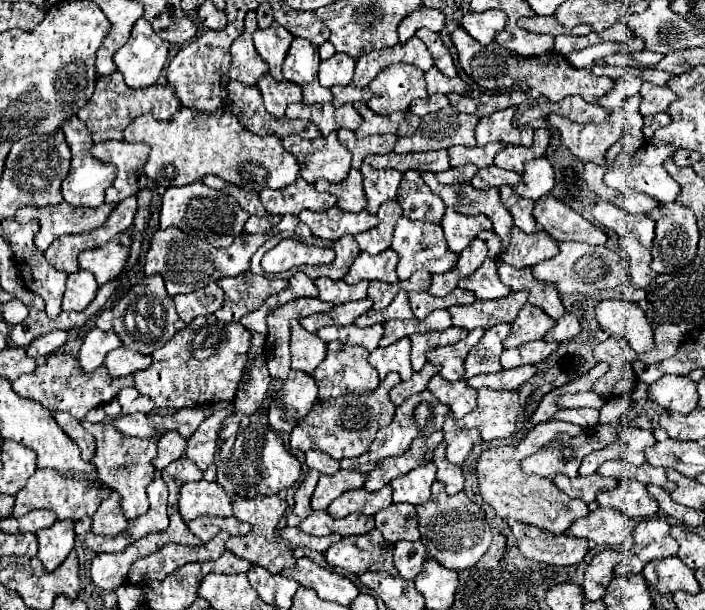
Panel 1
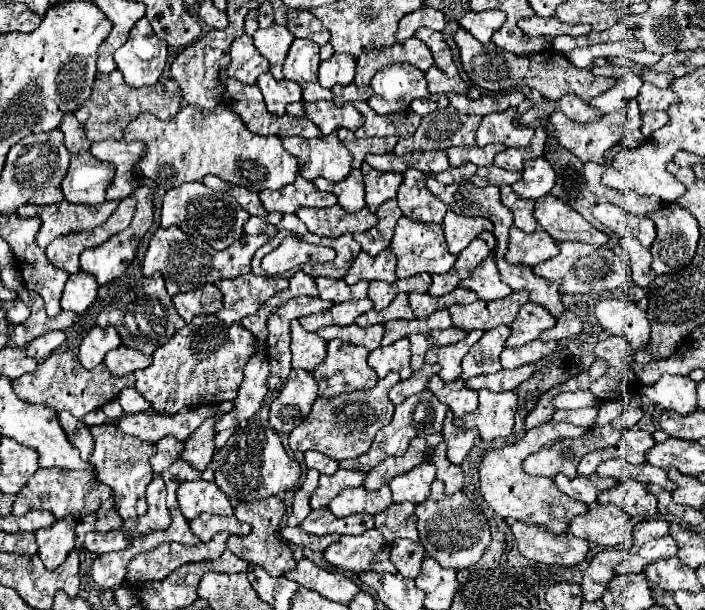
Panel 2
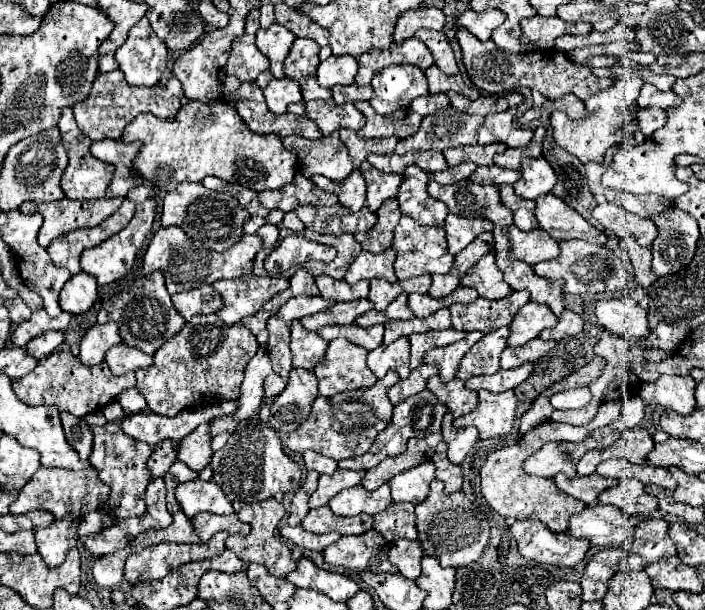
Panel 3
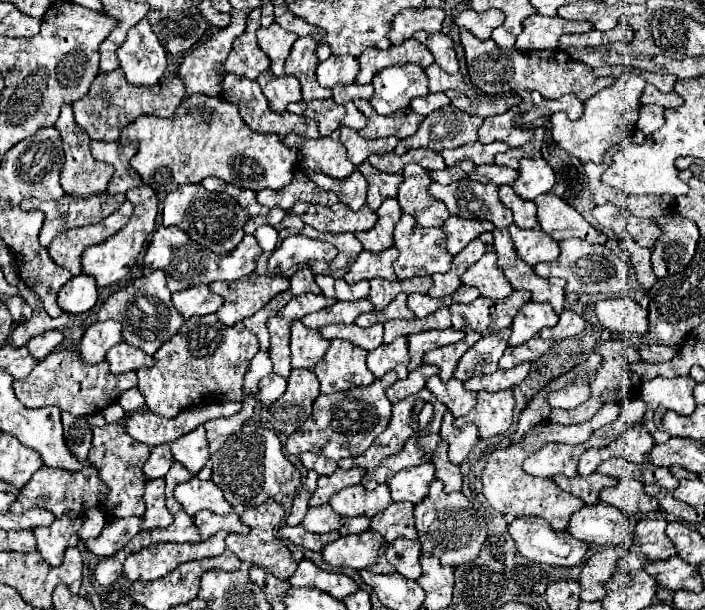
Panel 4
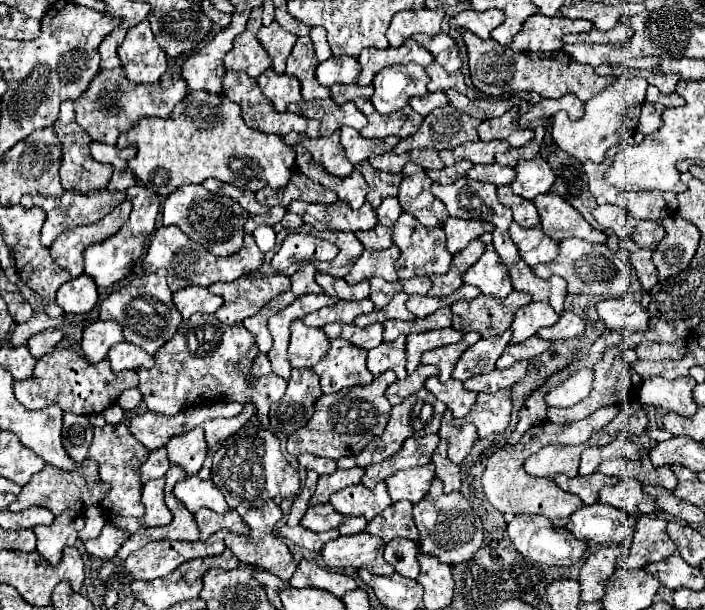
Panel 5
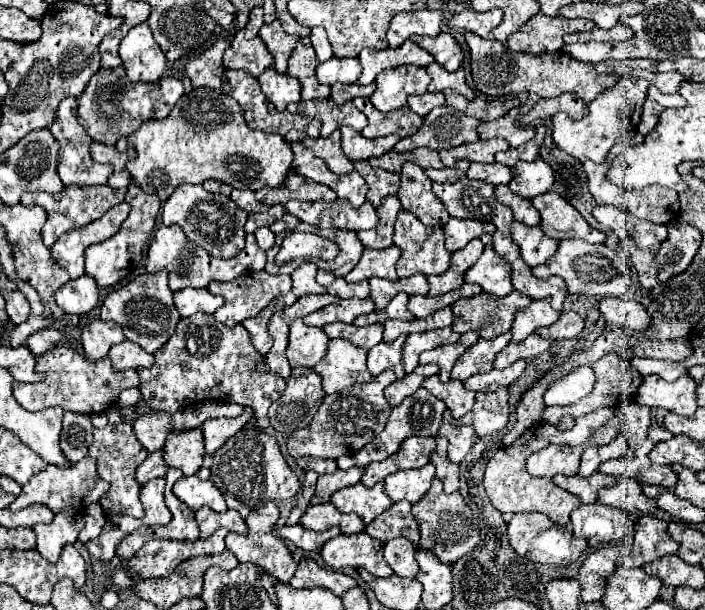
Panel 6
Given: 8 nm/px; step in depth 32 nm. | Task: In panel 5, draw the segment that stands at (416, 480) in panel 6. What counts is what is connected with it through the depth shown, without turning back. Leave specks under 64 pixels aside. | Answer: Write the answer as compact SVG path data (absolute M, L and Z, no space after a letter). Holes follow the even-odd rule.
M430 462L426 466L400 470L392 476L388 476L386 488L388 488L388 494L394 502L408 500L408 502L416 504L430 490L432 478L434 478L434 468L432 468L432 462Z

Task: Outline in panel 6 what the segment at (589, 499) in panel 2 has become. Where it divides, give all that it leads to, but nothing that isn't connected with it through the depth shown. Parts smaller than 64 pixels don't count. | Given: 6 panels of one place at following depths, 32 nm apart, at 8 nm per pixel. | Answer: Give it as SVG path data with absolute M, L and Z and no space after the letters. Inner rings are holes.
M596 472L596 474L588 476L588 478L580 478L580 476L570 476L570 478L568 478L568 476L558 474L558 476L554 476L552 480L554 480L556 486L560 486L560 488L564 488L566 492L578 496L584 504L594 504L594 502L598 500L598 490L600 490L600 488L612 486L612 484L618 482L616 476L606 476L606 474L602 474L602 472Z

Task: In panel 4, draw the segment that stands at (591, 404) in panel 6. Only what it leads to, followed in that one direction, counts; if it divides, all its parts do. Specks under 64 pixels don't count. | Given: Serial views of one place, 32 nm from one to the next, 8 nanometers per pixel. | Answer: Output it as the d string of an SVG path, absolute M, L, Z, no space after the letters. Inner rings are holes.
M604 340L597 350L602 357L602 362L596 370L596 378L592 382L592 396L590 400L586 400L584 404L580 404L580 408L572 408L572 410L562 410L562 408L552 408L550 410L550 420L558 422L558 424L578 424L584 422L588 418L594 416L594 412L608 404L608 402L626 402L630 398L630 366L625 358L626 344L623 341Z

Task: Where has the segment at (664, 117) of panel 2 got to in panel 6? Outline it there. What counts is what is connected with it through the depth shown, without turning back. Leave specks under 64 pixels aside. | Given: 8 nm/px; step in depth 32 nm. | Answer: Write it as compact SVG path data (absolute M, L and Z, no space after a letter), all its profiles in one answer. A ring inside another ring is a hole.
M646 98L646 102L643 105L642 120L640 120L637 126L637 131L642 135L648 135L651 130L654 130L654 126L658 124L658 118L662 114L662 106L658 102L654 102L652 98Z

